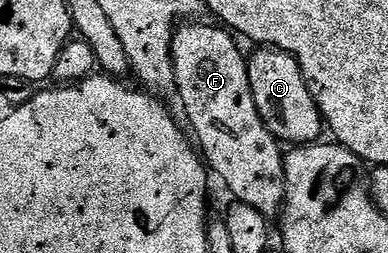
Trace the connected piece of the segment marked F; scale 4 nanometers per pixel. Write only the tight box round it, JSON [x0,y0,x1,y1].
[173,22,285,218]

